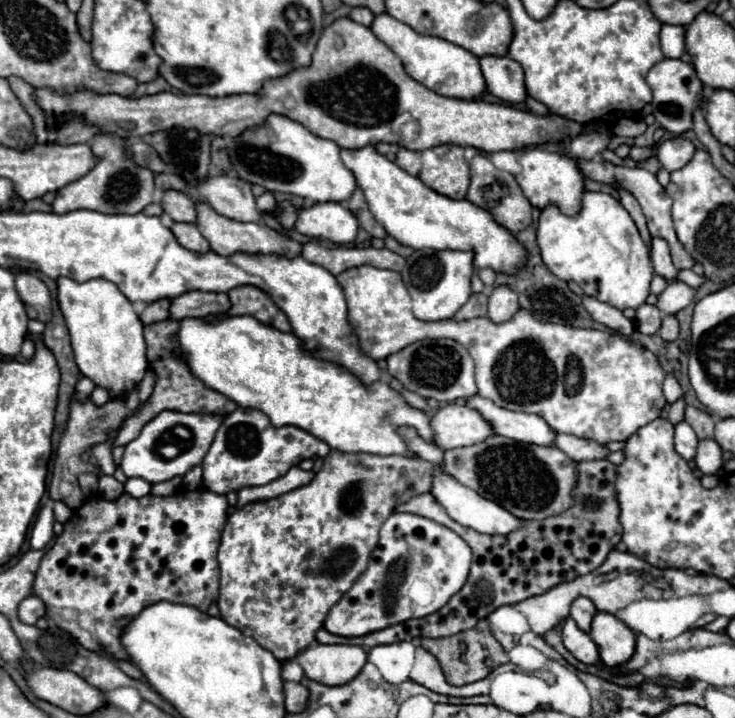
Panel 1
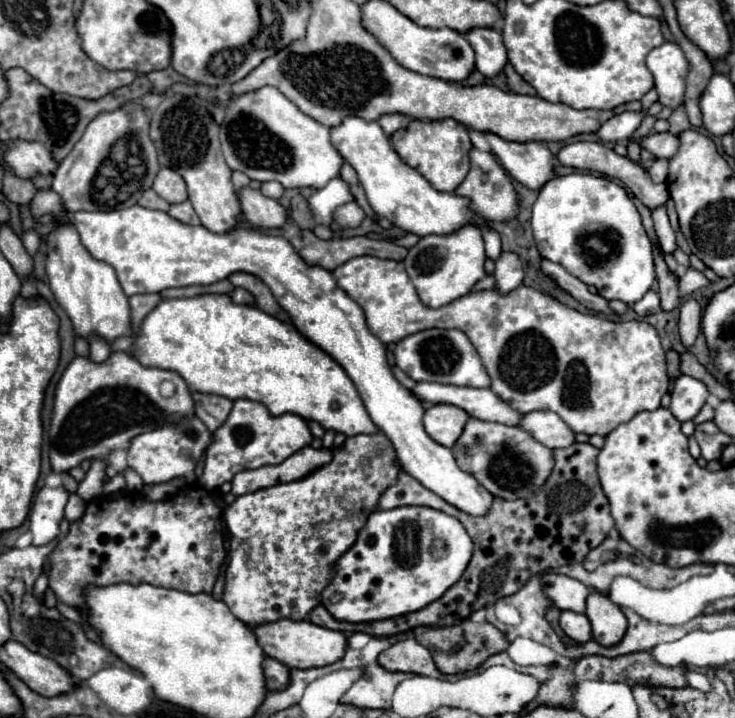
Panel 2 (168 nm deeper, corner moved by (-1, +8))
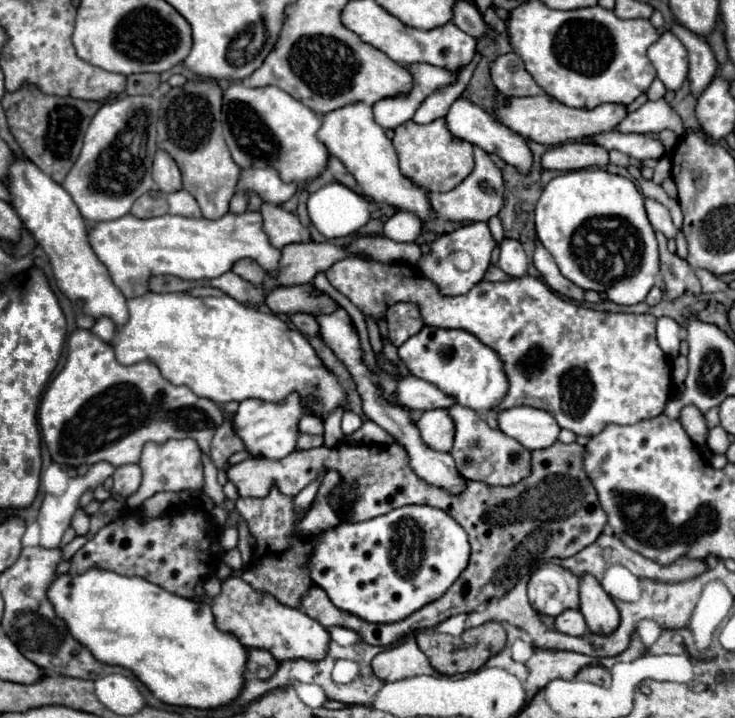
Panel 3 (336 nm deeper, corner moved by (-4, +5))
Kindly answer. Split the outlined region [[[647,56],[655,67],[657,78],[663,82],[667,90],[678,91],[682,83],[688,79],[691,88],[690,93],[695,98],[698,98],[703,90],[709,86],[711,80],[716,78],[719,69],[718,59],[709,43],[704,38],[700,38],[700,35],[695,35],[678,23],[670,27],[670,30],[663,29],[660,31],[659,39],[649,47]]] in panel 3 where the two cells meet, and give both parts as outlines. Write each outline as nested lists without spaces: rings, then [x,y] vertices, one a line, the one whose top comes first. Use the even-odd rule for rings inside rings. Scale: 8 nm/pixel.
[[[674,24],[670,31],[681,40],[688,51],[688,82],[690,83],[690,93],[698,98],[703,90],[716,78],[718,72],[718,59],[712,51],[709,43],[687,30],[681,24]]]
[[[670,30],[660,31],[659,39],[649,47],[647,56],[667,90],[678,91],[688,79],[688,51]]]

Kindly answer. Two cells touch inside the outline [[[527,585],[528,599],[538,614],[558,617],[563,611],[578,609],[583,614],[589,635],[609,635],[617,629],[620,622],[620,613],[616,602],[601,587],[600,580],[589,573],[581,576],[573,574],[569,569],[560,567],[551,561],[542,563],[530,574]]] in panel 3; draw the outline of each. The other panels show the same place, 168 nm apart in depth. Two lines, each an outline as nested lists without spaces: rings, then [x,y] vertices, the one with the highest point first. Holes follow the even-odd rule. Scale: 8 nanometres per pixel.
[[[551,561],[538,565],[530,576],[527,585],[528,599],[538,614],[550,615],[555,618],[563,611],[579,608],[580,576]]]
[[[589,573],[580,576],[578,611],[583,614],[589,635],[609,635],[620,622],[616,602],[601,587],[600,580]]]

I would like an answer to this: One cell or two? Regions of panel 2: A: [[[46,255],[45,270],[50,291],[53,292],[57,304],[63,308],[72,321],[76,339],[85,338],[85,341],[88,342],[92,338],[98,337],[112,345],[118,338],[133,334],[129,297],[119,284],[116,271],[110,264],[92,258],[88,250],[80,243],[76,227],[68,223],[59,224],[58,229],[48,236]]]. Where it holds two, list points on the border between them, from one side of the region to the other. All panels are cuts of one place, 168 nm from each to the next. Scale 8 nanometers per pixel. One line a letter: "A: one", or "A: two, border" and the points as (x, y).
A: one

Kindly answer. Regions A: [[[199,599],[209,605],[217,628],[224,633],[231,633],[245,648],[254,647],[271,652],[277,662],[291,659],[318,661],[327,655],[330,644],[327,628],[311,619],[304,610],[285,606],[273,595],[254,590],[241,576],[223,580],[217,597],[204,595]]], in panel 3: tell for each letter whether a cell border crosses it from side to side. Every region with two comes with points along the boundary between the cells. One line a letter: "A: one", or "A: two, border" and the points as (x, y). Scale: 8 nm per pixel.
A: one

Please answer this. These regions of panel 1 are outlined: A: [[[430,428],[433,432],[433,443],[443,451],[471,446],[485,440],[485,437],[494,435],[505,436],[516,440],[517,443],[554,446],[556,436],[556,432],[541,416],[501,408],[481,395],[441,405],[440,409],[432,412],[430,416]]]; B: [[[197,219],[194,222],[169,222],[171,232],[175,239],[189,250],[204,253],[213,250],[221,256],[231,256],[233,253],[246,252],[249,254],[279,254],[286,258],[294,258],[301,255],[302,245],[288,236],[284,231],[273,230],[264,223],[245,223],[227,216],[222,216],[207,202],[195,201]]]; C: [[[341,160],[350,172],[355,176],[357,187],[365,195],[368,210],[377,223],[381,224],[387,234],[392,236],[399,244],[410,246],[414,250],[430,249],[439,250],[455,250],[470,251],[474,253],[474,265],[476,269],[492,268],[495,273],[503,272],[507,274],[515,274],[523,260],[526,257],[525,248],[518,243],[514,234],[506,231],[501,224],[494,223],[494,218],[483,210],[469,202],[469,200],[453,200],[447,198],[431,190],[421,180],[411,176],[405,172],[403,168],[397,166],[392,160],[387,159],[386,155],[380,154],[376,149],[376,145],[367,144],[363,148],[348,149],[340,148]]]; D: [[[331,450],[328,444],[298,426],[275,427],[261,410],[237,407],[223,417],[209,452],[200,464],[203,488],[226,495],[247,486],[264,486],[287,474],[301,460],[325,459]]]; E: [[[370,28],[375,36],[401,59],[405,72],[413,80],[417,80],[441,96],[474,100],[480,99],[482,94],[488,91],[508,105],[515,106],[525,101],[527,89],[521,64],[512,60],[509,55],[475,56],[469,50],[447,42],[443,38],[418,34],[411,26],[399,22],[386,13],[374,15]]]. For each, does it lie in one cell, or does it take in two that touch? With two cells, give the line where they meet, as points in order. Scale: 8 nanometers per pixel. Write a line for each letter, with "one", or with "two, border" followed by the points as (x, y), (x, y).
A: two, border (462, 401), (480, 415), (494, 434)
B: two, border (193, 223), (201, 235), (210, 248)
C: one
D: one
E: two, border (479, 57), (477, 63), (484, 78), (486, 90)

